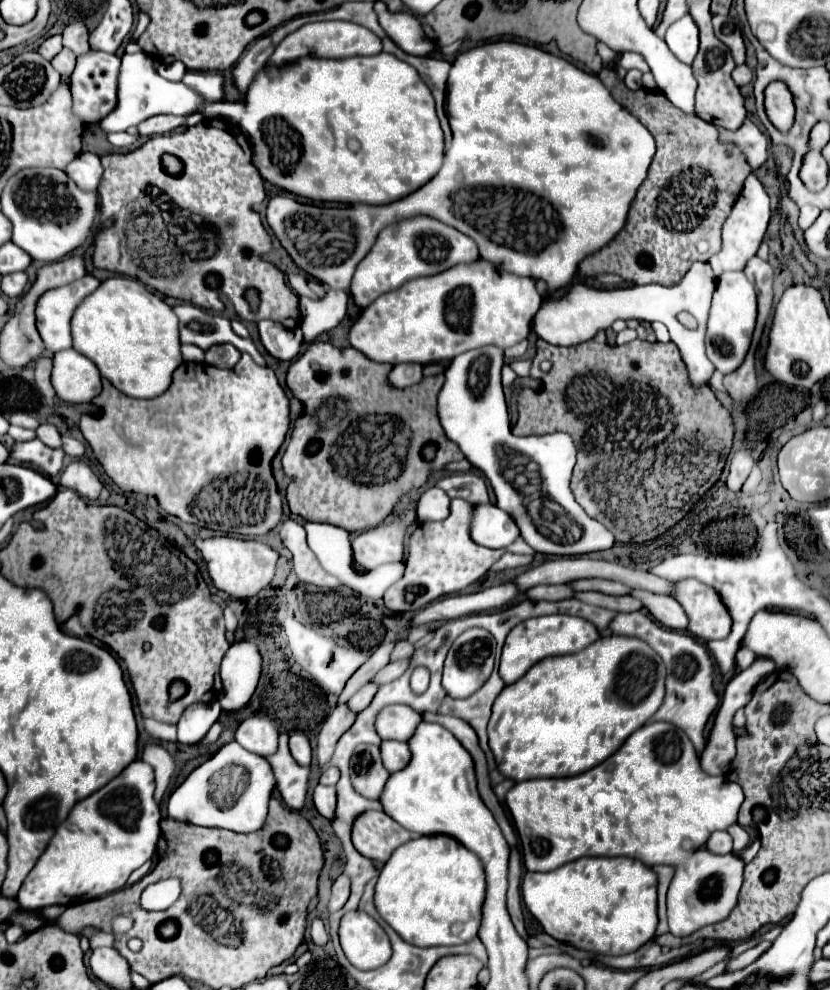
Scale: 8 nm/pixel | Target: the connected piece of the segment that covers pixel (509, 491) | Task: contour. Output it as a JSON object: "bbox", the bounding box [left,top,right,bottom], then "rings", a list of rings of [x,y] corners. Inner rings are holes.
{"bbox":[439,346,613,556],"rings":[[[481,346],[451,360],[439,392],[439,418],[447,438],[487,476],[495,490],[497,506],[513,516],[521,536],[535,552],[577,556],[609,550],[613,546],[613,534],[601,522],[589,518],[569,490],[569,478],[575,466],[575,444],[571,436],[567,432],[527,438],[511,434],[501,388],[501,366],[503,350],[499,346]]]}

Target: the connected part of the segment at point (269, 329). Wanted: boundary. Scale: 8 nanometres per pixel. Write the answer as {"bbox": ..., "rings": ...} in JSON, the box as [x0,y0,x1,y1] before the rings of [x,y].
{"bbox":[259,320,303,362],"rings":[[[261,320],[259,324],[259,338],[261,344],[265,346],[265,350],[281,362],[289,362],[299,354],[303,336],[301,330],[287,330],[285,326],[273,322],[273,320]]]}

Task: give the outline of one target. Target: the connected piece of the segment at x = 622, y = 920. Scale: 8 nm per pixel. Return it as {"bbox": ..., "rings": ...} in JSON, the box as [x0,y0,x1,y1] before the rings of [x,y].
{"bbox":[521,858,657,956],"rings":[[[581,858],[551,872],[527,872],[521,884],[527,910],[555,940],[577,950],[623,956],[655,936],[657,876],[631,858]]]}

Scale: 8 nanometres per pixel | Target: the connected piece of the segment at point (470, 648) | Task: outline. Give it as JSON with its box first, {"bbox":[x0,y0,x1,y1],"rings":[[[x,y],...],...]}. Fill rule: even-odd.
{"bbox":[443,628,495,698],"rings":[[[471,628],[463,632],[451,646],[445,668],[443,668],[443,688],[451,698],[469,698],[475,694],[489,678],[495,664],[495,638],[483,628]]]}

